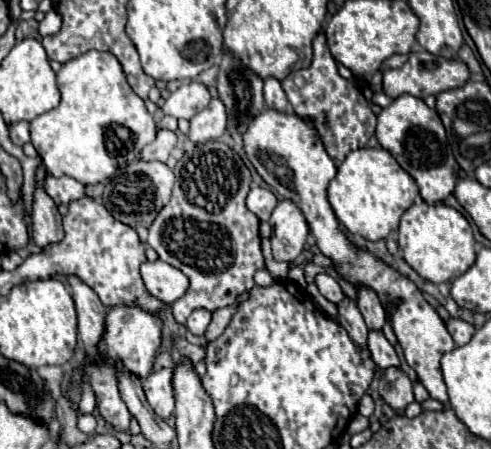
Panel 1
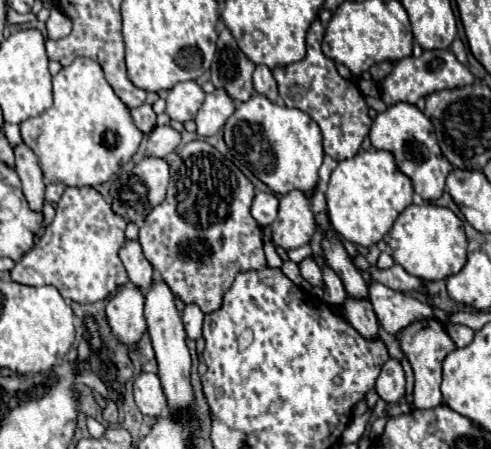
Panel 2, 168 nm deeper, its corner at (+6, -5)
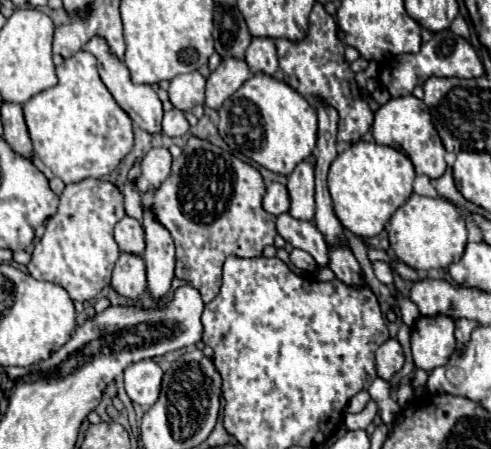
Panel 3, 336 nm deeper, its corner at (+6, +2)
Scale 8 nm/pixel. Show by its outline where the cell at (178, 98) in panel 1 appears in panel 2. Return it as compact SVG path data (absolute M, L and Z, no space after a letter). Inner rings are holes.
M196 81L176 83L168 91L166 113L170 115L170 119L184 123L188 119L194 119L196 111L202 107L202 103L204 103L204 91Z

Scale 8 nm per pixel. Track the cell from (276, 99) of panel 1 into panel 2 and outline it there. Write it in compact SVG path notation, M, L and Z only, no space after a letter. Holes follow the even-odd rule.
M256 65L256 71L254 71L254 89L256 93L260 95L266 95L268 99L272 99L274 103L280 101L280 95L278 95L278 85L272 77L272 71L266 67L266 65Z

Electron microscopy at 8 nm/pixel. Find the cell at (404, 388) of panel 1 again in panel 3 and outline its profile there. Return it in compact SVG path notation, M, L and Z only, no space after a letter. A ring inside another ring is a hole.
M388 340L376 350L376 370L378 376L390 380L404 366L404 354L398 340Z

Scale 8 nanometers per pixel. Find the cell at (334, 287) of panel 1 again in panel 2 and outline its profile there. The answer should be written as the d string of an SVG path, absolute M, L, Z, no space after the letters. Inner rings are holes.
M306 257L306 259L300 263L300 273L302 273L302 277L304 277L310 285L322 287L322 271L320 271L320 267L316 265L314 257Z

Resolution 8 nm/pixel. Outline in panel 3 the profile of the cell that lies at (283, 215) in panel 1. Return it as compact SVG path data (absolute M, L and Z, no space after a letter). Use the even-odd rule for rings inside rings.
M300 162L294 172L288 176L288 194L290 210L288 214L296 220L314 218L314 166L310 162Z

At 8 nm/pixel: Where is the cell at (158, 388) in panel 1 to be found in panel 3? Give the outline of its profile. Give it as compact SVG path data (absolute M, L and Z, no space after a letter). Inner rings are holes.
M140 360L124 370L124 388L134 404L150 408L160 396L162 368L154 360Z

